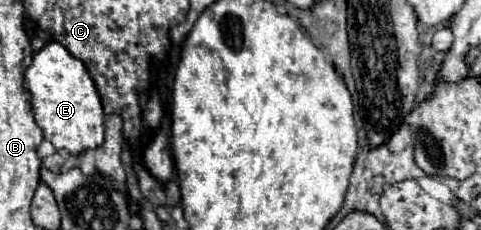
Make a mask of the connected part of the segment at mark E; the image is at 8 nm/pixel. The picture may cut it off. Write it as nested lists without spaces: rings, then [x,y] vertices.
[[[49,42],[43,50],[33,56],[31,66],[25,70],[25,90],[31,96],[31,110],[37,126],[43,130],[57,150],[69,154],[81,154],[83,150],[99,148],[103,142],[103,120],[101,98],[85,64],[73,58],[59,42]]]

